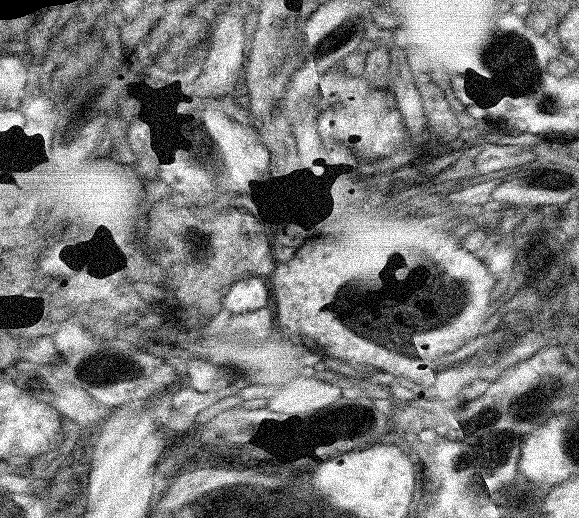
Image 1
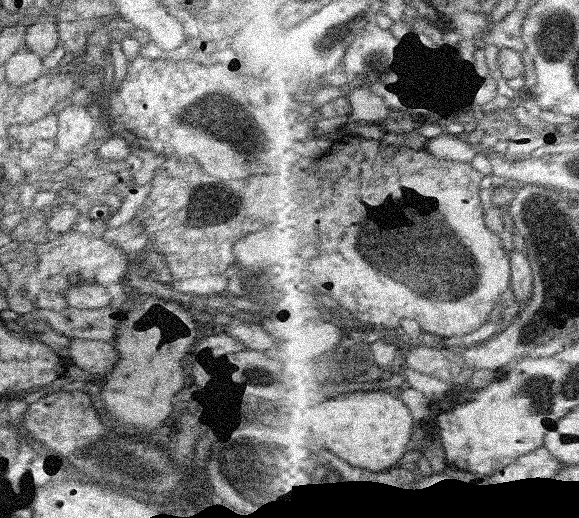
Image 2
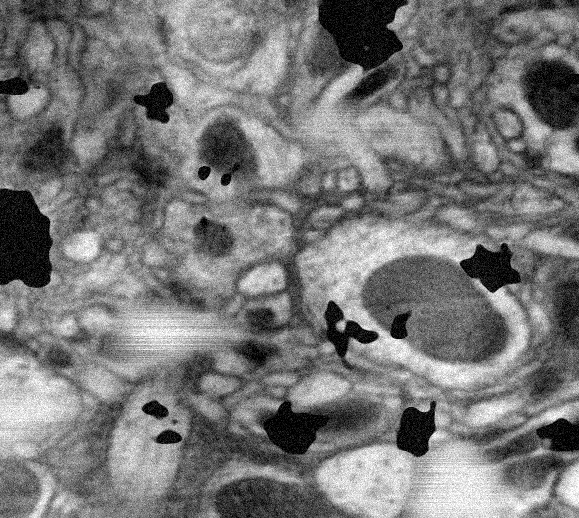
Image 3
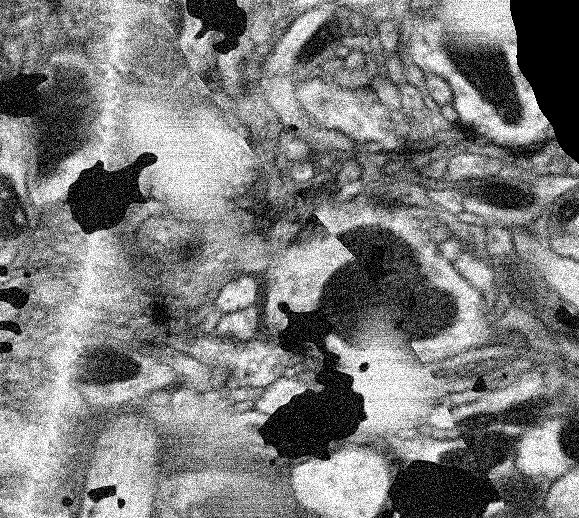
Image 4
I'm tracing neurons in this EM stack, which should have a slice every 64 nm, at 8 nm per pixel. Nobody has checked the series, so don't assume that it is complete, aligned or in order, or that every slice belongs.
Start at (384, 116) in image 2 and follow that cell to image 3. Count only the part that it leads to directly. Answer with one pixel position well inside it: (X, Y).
(377, 178)

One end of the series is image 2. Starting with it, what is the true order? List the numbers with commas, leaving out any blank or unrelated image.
2, 3, 1, 4

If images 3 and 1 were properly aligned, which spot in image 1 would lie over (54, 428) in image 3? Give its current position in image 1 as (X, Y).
(38, 458)

